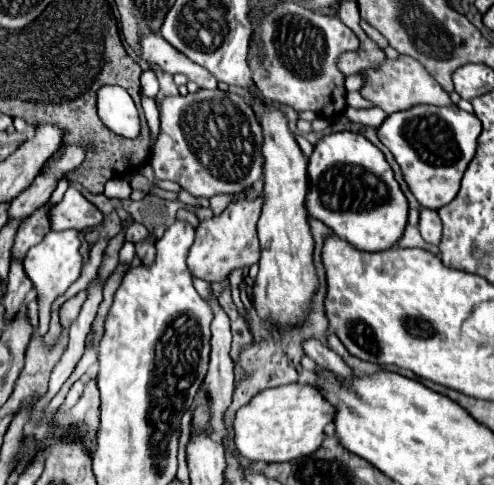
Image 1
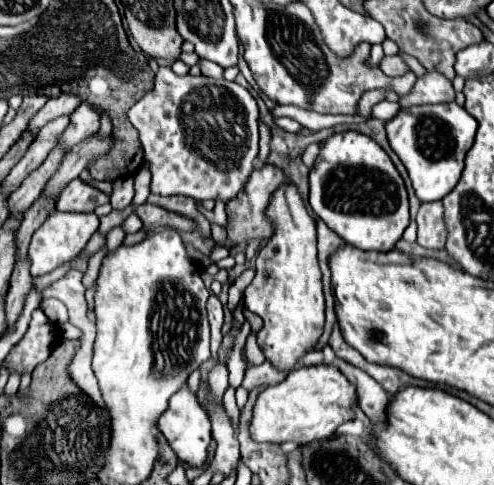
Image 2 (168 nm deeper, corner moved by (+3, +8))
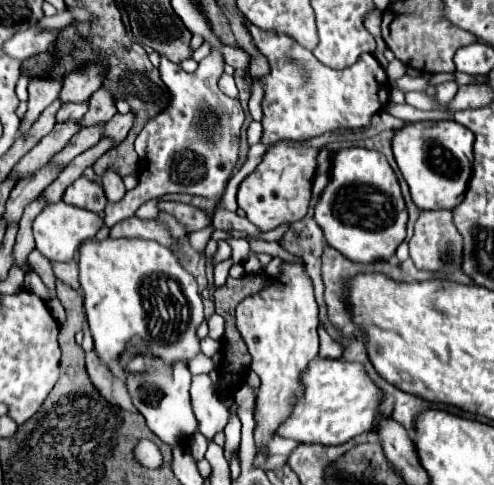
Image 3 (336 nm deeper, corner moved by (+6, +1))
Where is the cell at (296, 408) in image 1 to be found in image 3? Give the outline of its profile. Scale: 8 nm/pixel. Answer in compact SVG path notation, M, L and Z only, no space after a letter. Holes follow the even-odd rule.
M316 357L304 373L302 381L306 387L304 401L294 405L292 415L278 429L280 437L294 439L298 443L342 445L360 433L372 431L384 395L370 379L362 363Z

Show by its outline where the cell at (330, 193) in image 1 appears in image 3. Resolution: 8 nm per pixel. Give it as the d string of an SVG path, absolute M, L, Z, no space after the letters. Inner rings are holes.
M362 147L340 149L332 159L330 183L316 205L316 221L330 247L354 263L388 261L396 247L406 239L408 211L400 193L398 179L386 157Z

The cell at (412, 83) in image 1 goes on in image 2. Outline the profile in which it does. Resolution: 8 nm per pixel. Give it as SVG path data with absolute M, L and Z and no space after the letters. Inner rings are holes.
M427 72L421 78L417 78L409 94L399 98L399 104L401 108L409 108L415 104L439 104L453 100L455 100L455 90L451 82L439 72Z

